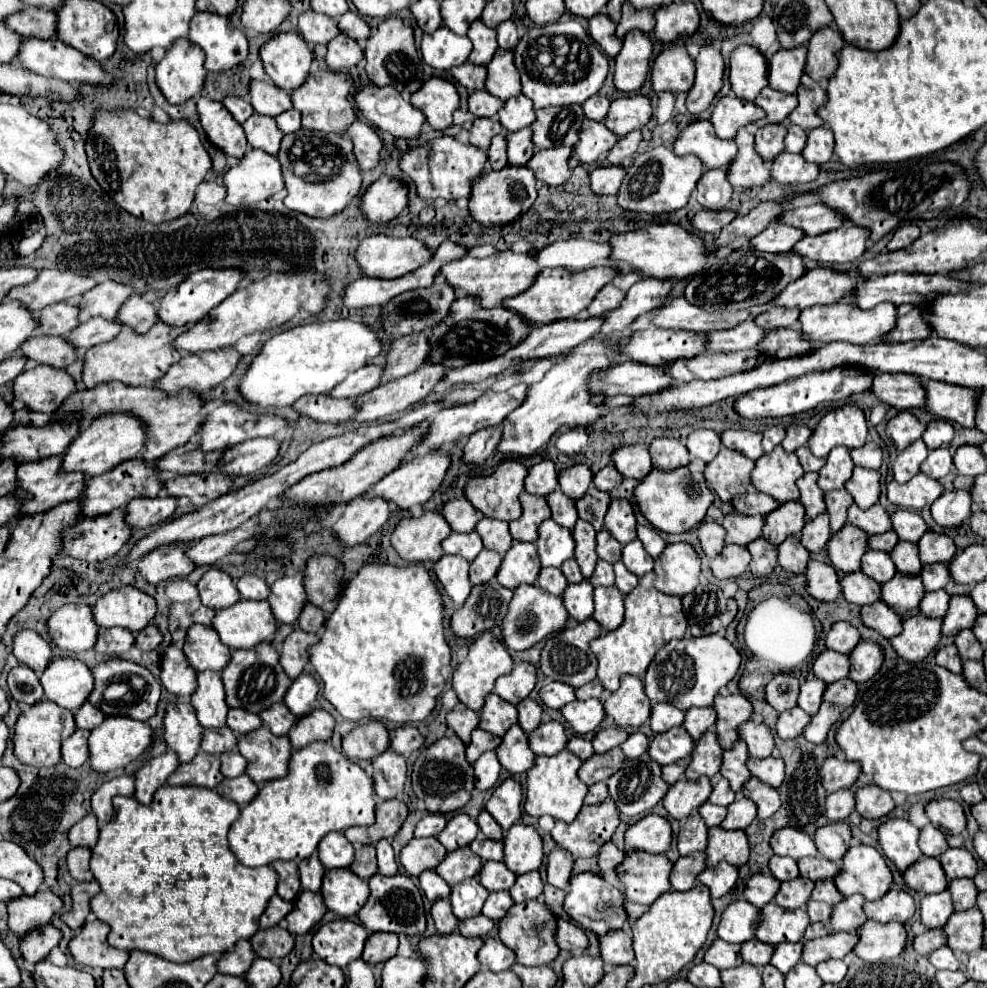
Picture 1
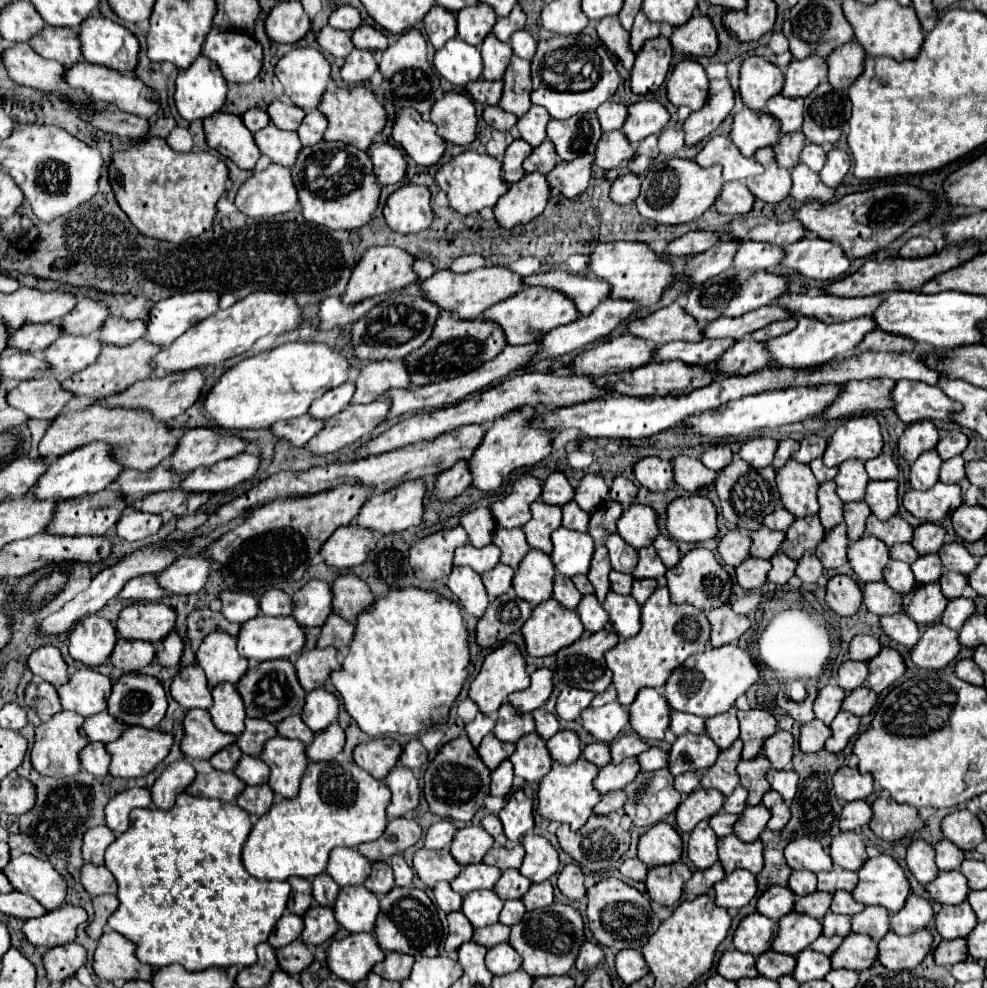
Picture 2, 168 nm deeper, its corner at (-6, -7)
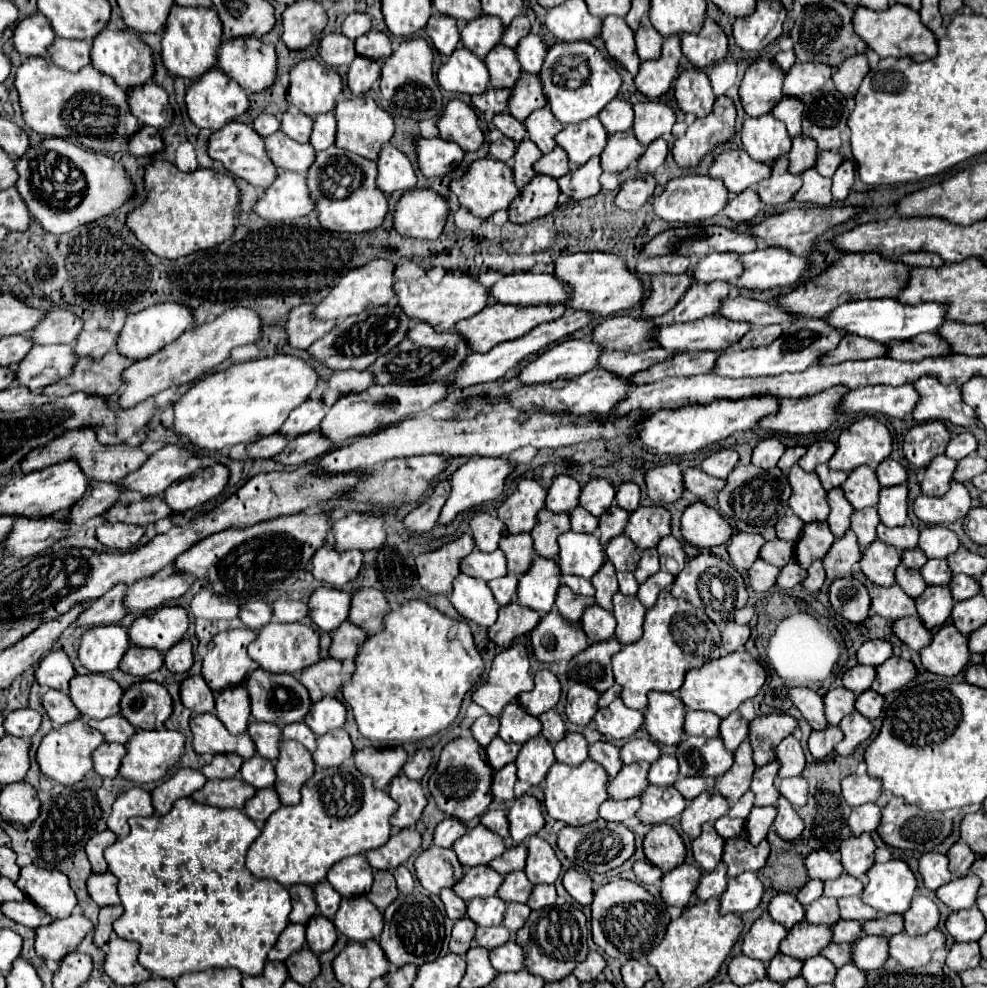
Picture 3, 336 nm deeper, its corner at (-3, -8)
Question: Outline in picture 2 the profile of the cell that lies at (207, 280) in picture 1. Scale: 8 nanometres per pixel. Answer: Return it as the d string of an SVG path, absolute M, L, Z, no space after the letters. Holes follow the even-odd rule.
M199 289L191 293L177 293L157 303L147 319L145 339L151 341L153 345L169 347L189 327L217 313L219 301L221 301L219 293Z

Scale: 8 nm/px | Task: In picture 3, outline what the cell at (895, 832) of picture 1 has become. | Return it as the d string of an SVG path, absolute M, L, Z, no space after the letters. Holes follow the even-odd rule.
M928 852L920 858L920 874L926 888L934 892L952 880L952 874L948 870L948 858L938 852Z

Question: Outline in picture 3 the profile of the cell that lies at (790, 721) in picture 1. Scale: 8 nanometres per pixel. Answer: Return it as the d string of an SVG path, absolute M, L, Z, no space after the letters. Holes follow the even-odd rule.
M828 726L826 730L814 730L808 740L808 750L814 758L824 760L826 756L830 756L834 752L834 746L840 742L842 736L844 734L838 726Z

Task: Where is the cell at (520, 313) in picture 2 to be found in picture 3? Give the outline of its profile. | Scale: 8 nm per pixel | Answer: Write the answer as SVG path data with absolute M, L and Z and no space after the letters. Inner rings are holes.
M490 304L484 310L480 310L476 316L462 320L454 326L454 332L468 342L468 348L472 352L488 352L496 344L506 340L516 340L524 334L528 334L534 326L542 322L552 322L564 314L562 304L538 304L538 306L516 306L516 304Z

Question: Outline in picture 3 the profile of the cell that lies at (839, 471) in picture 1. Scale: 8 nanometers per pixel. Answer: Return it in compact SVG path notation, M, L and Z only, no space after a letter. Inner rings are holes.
M860 466L850 472L848 480L842 486L848 502L856 508L862 510L866 506L876 506L878 496L880 496L880 482L876 480L876 472L868 466Z

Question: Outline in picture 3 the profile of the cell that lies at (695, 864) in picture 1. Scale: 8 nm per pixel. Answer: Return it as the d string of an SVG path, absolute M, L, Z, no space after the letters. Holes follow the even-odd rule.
M720 862L720 866L716 866L714 872L708 872L708 874L704 872L704 874L702 874L700 884L698 884L698 888L696 888L696 896L698 896L700 900L708 900L708 898L712 898L712 896L720 898L720 896L724 894L726 886L728 886L726 866L724 866L724 862Z

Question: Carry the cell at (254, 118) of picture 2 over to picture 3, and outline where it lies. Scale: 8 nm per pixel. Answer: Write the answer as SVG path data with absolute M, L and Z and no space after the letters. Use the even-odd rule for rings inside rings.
M260 114L256 120L254 120L254 130L266 138L274 132L280 130L280 118L278 116L272 116L272 114Z

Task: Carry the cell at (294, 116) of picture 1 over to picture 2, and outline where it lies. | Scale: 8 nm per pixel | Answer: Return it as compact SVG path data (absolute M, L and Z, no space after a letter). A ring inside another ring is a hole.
M317 109L309 111L303 119L303 123L299 125L297 133L303 145L315 145L317 141L323 139L323 131L327 129L327 119L325 115L321 115Z

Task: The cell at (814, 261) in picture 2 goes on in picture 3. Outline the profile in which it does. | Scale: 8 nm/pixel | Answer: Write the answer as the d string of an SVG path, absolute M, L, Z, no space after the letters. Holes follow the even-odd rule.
M758 248L742 254L740 262L744 272L736 280L736 288L766 290L794 286L808 270L808 260L798 258L782 248Z

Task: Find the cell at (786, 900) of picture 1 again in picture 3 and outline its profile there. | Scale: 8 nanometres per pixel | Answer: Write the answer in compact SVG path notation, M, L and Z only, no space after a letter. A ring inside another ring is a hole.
M826 896L818 898L816 902L812 902L812 906L806 908L806 920L810 924L826 924L826 926L836 924L836 920L840 920L838 900Z

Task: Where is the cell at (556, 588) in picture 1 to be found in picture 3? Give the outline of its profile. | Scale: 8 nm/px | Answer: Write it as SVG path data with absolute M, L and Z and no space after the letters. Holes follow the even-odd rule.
M560 586L558 590L558 596L556 596L556 610L562 614L562 618L566 618L568 622L578 622L584 614L584 610L588 606L596 604L594 598L584 598L584 596L578 596L574 594L568 586Z

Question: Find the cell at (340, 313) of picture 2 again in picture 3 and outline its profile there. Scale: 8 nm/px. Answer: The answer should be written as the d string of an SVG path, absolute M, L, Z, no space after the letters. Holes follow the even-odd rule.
M302 304L288 312L284 332L288 336L288 344L298 350L306 350L312 342L322 338L334 328L334 320L316 320L312 316L312 304Z

